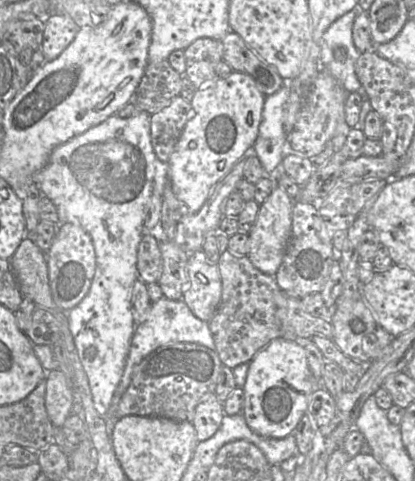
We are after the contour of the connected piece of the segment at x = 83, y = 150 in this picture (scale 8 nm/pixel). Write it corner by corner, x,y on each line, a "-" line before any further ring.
138,110
136,114
129,117
120,117
117,114
109,116
101,123
55,147
47,158
47,162
45,163
44,167
35,174
35,182
39,186
43,196
49,197
56,205
60,223
70,222
81,226
90,236
94,246
95,273
91,285
84,296
78,301
78,303
76,303
66,312
66,318
78,358
88,379
94,408
100,416
105,416
110,407
114,391
117,388
124,373
129,347
132,348
132,353
134,353
134,362
138,362
138,365
152,351
169,343
195,343
215,350
215,343
209,328
209,322
203,321
196,317
182,299
171,300
165,296
162,296
158,301
151,304
146,319
137,325
135,324
130,311
131,293
134,283
138,279
137,251
139,243
144,234
144,218
146,207
153,191
153,182
155,174
158,171
159,162
159,159
157,158
151,143
151,115
152,114
146,111

